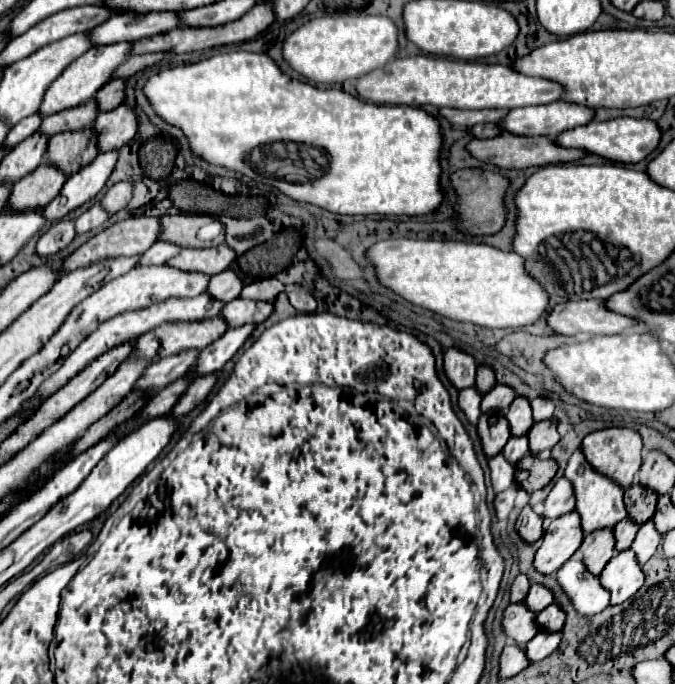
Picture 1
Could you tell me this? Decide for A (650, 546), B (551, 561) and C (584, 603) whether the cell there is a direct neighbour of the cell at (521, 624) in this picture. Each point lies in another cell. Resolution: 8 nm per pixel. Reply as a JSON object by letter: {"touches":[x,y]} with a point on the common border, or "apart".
{"A":"apart","B":"apart","C":"apart"}

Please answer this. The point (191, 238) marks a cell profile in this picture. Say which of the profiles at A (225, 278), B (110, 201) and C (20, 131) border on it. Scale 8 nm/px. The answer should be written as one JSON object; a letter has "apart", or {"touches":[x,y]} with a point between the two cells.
{"A":"apart","B":"apart","C":"apart"}

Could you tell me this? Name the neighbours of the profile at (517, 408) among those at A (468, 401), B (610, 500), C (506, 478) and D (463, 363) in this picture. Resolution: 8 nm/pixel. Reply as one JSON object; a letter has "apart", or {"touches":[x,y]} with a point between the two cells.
{"A":"apart","B":"apart","C":"apart","D":"apart"}

